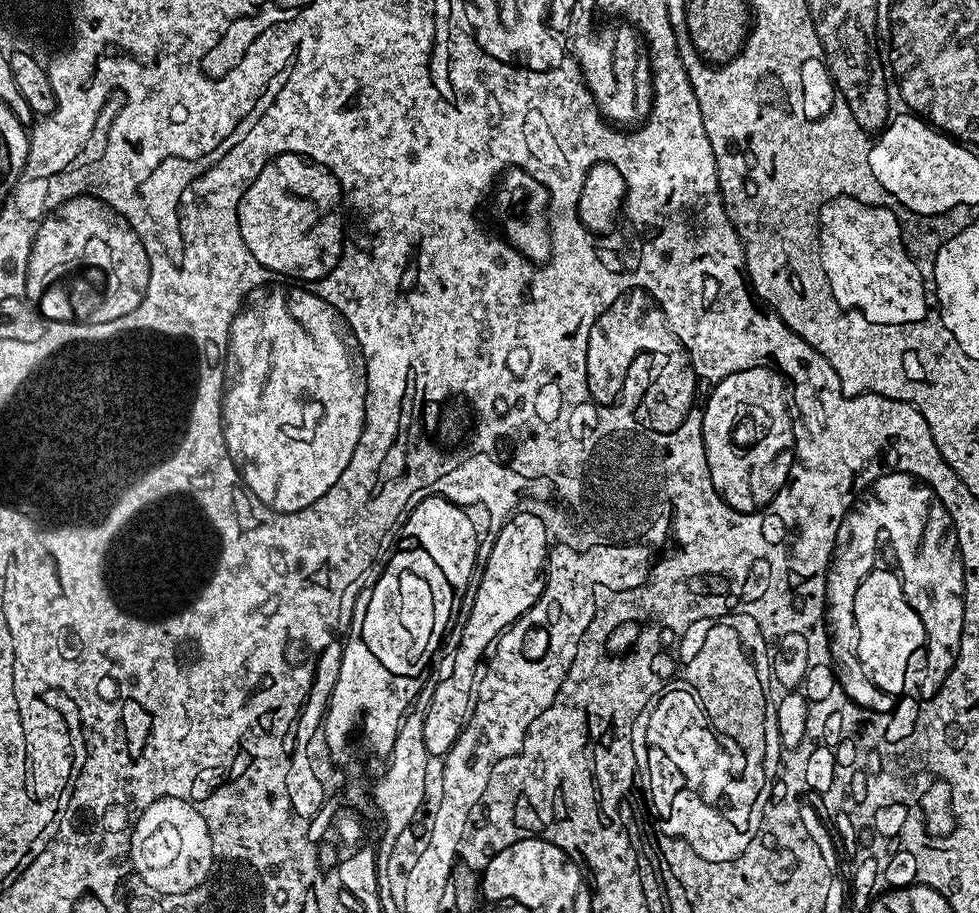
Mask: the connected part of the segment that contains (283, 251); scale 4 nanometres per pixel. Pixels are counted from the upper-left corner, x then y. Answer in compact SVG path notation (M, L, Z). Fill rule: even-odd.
M282 152L273 156L264 165L261 182L248 185L240 197L240 226L244 244L254 254L256 261L269 273L277 272L280 276L293 276L293 281L309 282L316 276L322 276L336 262L341 260L344 239L344 208L346 212L346 196L335 176L325 174L320 176L321 169L313 166L305 157L297 156L295 152Z

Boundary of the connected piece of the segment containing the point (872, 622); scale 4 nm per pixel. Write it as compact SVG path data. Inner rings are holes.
M876 566L867 572L861 585L858 586L858 592L854 595L854 604L856 620L860 620L860 656L864 656L864 664L868 665L868 672L872 672L871 676L876 676L877 683L896 692L899 681L908 676L908 667L911 666L916 651L919 648L921 651L925 647L926 637L922 618L918 618L914 606L910 606L910 602L904 597L899 575L891 567L888 568Z

